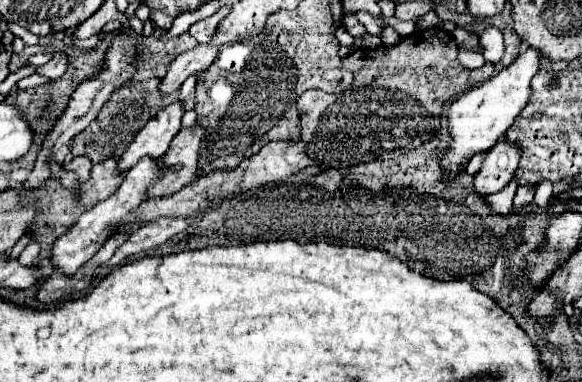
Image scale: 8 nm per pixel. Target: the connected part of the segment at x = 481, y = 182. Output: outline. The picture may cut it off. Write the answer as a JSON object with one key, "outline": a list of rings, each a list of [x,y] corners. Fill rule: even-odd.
{"outline":[[[500,140],[494,146],[494,150],[486,154],[478,174],[474,176],[474,192],[486,196],[502,190],[514,178],[518,162],[520,162],[520,150],[514,144]]]}

